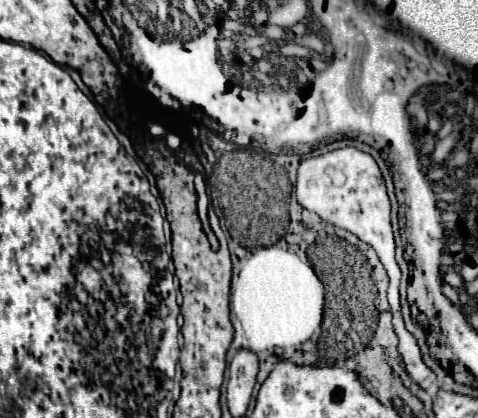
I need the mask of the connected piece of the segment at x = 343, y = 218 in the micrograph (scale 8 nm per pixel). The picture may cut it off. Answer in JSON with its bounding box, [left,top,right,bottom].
[295,147,435,391]

